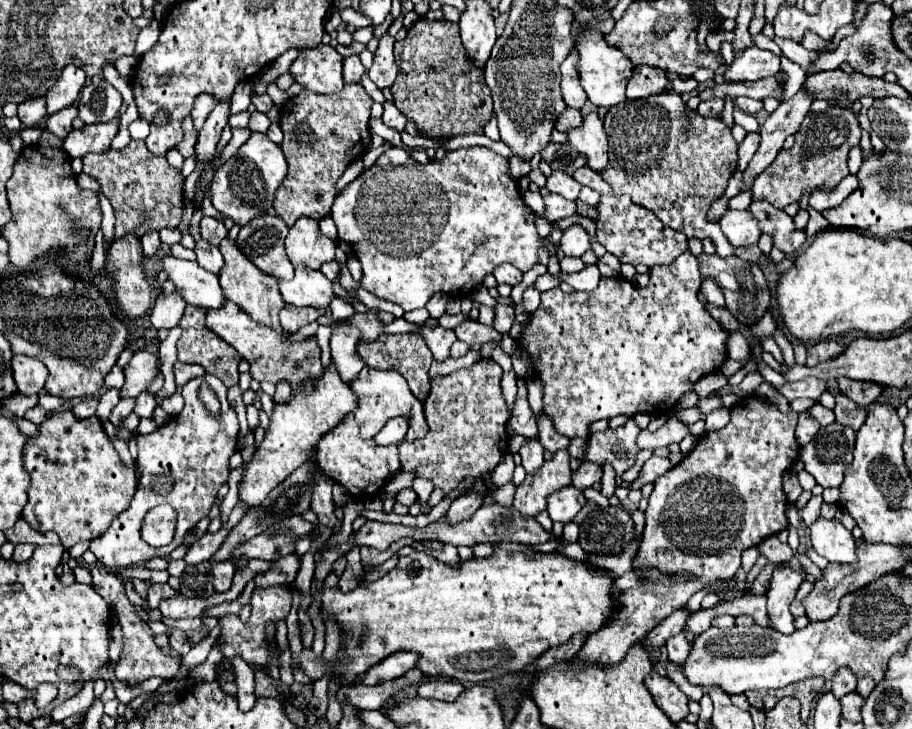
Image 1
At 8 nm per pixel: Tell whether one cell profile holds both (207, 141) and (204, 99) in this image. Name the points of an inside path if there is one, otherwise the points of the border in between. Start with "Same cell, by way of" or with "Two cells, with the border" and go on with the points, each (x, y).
Two cells, with the border (198, 131), (200, 131), (200, 129), (203, 127), (206, 117), (213, 111), (213, 108), (215, 108), (216, 103), (219, 103), (221, 100)

